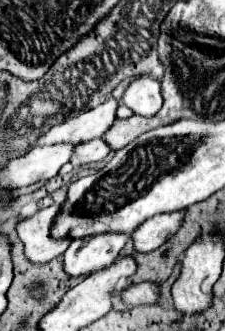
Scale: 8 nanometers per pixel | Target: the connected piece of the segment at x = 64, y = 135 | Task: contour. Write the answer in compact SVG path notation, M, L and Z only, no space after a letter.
M107 99L105 103L97 105L95 109L83 111L77 117L71 117L59 125L53 125L47 133L43 133L33 145L35 147L45 147L45 145L57 145L57 143L85 143L95 137L103 137L103 133L111 127L115 119L115 109L117 101Z

